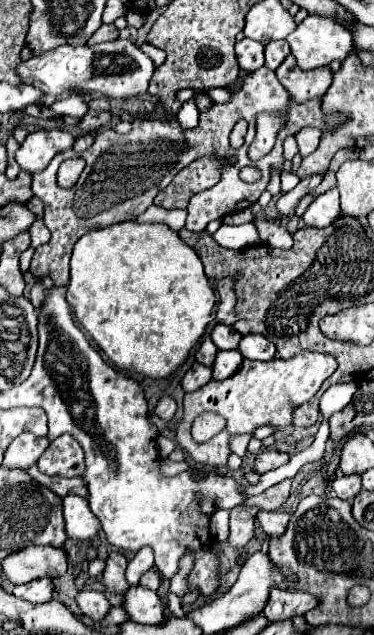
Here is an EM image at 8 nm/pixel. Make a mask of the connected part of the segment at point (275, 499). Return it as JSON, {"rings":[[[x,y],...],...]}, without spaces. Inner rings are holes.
{"rings":[[[291,478],[271,486],[261,496],[253,496],[253,498],[245,500],[243,504],[253,504],[253,506],[259,506],[263,510],[279,510],[283,506],[283,502],[287,500],[287,496],[289,496],[289,488],[291,488]]]}

